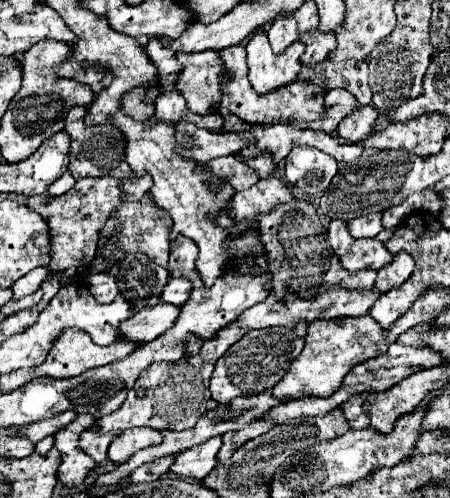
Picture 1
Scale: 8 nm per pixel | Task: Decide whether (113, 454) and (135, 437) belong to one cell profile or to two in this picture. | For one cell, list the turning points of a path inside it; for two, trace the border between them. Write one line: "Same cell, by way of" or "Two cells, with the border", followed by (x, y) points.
Same cell, by way of (125, 445)

